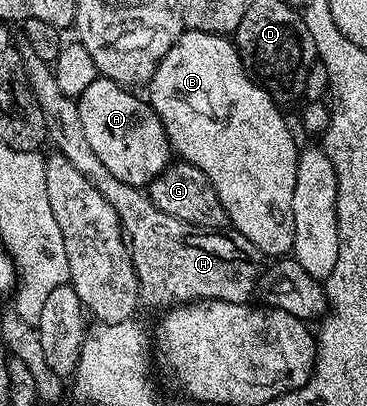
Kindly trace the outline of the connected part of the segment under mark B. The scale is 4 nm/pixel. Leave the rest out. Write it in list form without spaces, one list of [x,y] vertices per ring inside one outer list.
[[[185,30],[154,70],[146,91],[146,99],[162,122],[173,153],[206,174],[226,210],[229,225],[265,257],[287,257],[294,242],[292,205],[298,145],[280,113],[281,105],[249,76],[235,43],[228,36]]]

